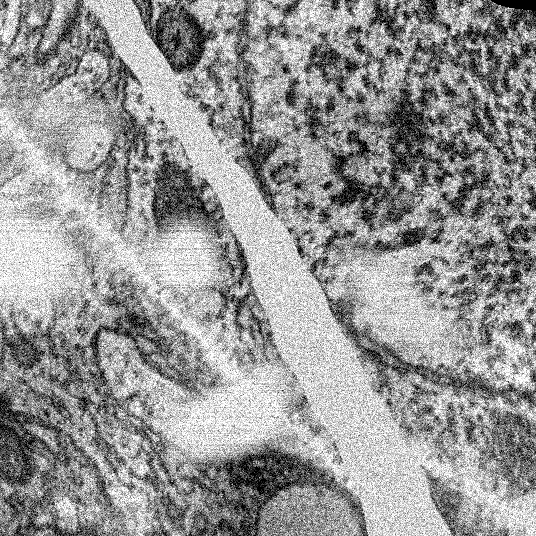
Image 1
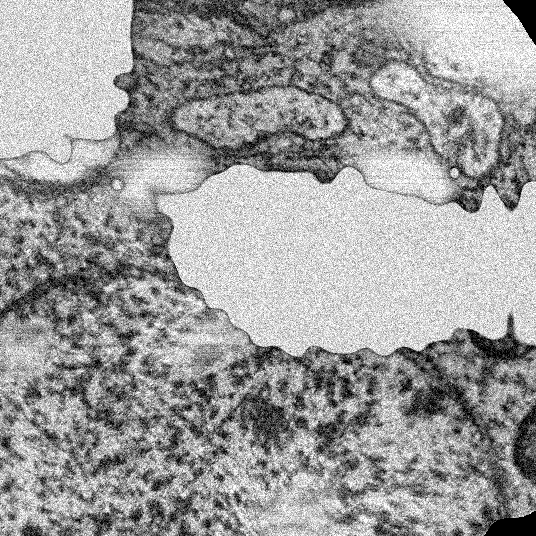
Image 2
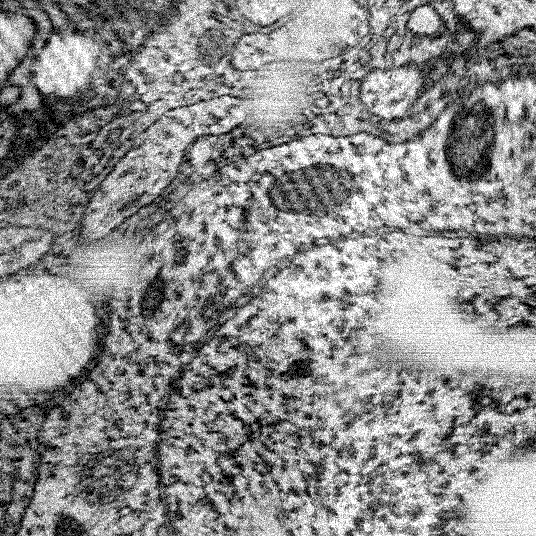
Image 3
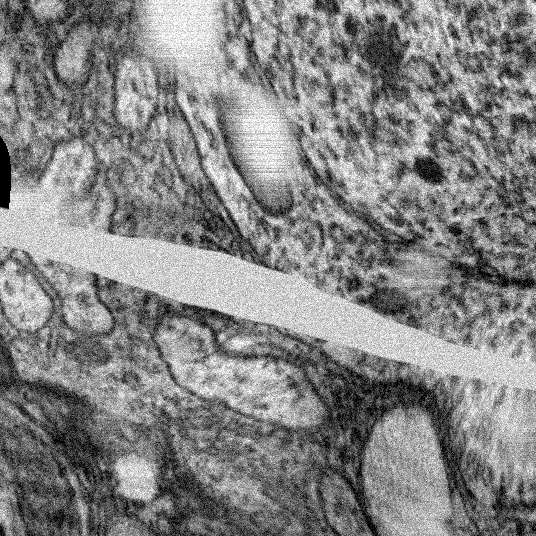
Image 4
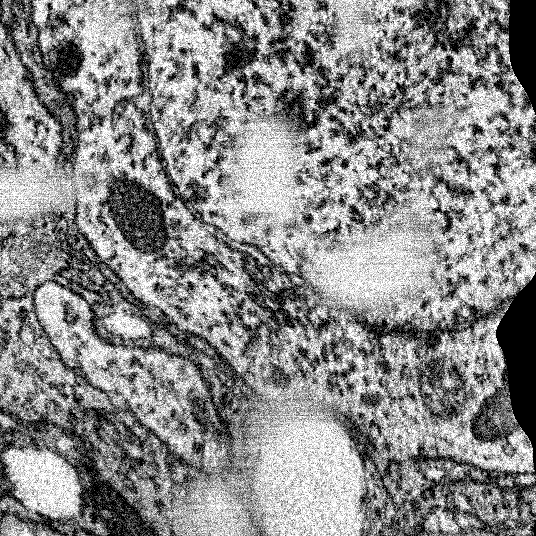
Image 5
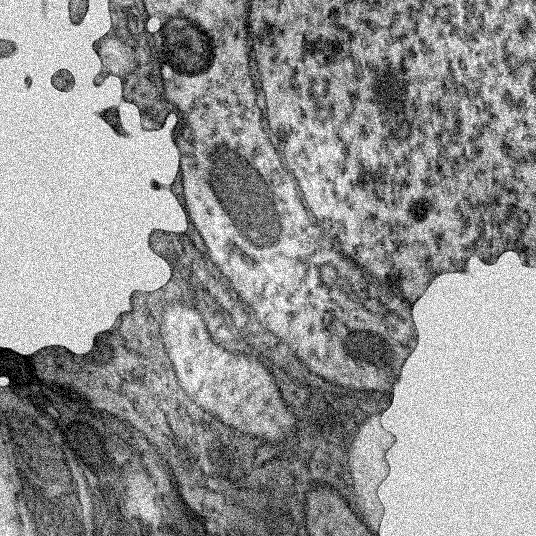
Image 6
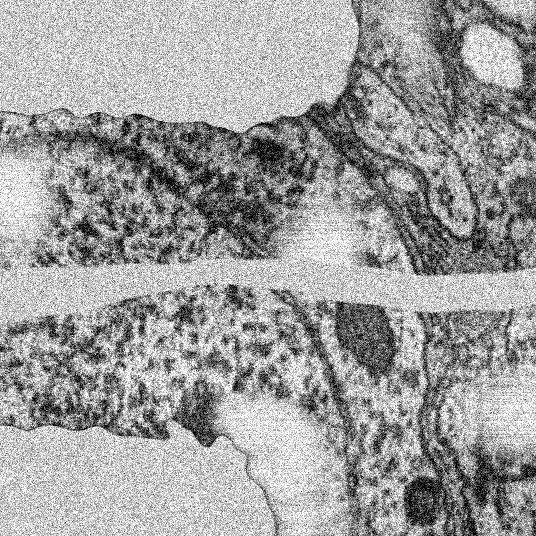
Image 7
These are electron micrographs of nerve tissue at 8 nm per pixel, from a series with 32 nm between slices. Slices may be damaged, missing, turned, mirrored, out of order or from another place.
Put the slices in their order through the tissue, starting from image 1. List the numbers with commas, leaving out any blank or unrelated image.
1, 6, 2, 4, 3, 7, 5

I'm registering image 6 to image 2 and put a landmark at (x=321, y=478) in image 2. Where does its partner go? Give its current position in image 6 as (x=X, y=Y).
(x=361, y=10)

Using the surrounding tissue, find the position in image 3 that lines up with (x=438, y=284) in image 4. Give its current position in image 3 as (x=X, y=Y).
(x=161, y=353)

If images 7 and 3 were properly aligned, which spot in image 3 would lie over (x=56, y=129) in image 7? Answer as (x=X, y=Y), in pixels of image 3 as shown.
(x=155, y=484)

